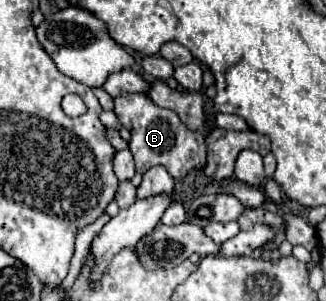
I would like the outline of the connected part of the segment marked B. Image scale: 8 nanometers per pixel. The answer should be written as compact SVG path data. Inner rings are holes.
M129 93L115 97L115 115L119 117L121 125L131 131L129 149L135 157L137 173L145 173L155 165L163 165L175 179L181 179L191 169L201 169L205 165L205 135L201 131L189 131L175 111L155 105L147 95Z

